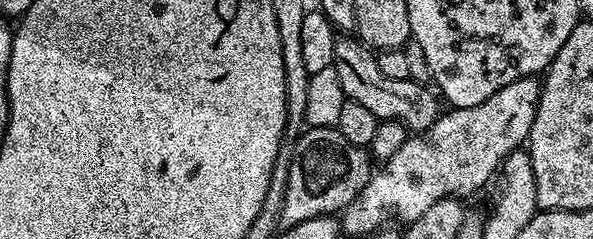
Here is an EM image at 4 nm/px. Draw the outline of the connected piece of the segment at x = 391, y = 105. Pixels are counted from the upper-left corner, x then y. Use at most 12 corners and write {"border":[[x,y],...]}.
{"border":[[337,36],[345,98],[380,121],[427,131],[442,112],[428,85],[389,79],[376,53]]}

